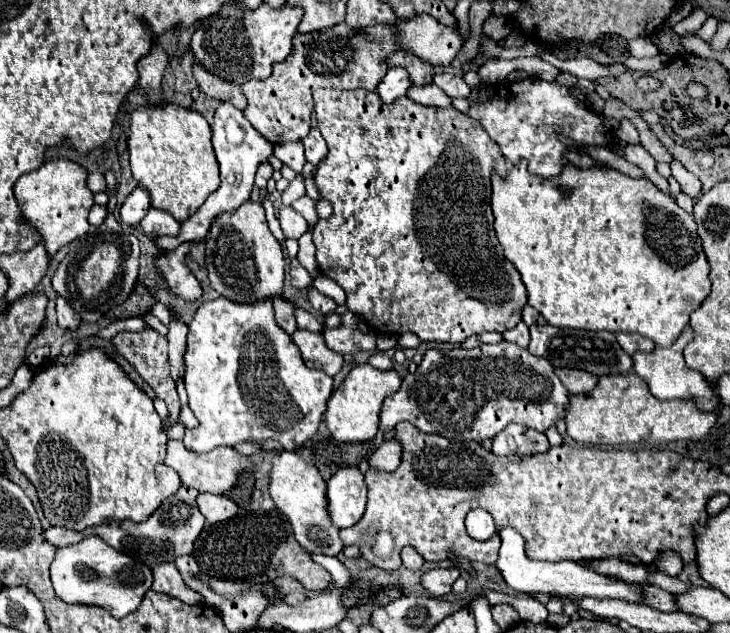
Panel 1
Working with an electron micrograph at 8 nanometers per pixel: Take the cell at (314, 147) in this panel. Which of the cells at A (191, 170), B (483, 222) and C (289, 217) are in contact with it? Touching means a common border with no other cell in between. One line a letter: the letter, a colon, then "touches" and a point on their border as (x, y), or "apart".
A: apart
B: touches (325, 142)
C: apart

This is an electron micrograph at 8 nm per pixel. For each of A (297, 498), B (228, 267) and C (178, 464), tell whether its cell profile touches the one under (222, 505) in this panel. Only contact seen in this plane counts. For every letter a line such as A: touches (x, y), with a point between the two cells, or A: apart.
A: apart
B: apart
C: touches (212, 492)

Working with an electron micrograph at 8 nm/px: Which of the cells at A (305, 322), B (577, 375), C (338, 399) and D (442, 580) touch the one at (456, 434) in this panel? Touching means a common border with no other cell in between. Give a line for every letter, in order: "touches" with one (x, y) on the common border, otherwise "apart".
A: apart
B: touches (561, 381)
C: touches (385, 399)
D: apart

